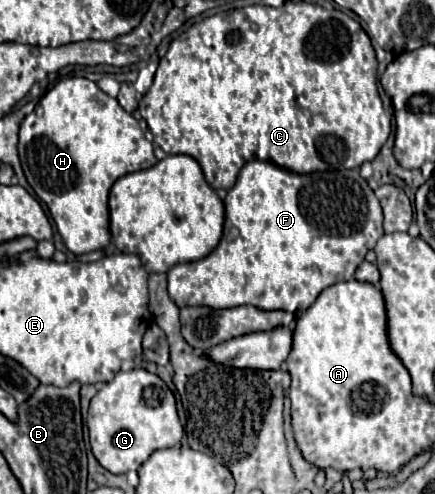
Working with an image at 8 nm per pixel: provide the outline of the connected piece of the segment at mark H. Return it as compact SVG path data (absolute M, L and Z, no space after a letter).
M85 77L63 79L41 97L33 113L27 115L21 123L19 157L29 185L49 207L49 213L57 225L59 235L63 237L65 247L75 255L105 249L111 243L107 207L111 185L127 173L149 169L157 163L153 145L145 139L145 133L141 131L137 119L129 115L115 97L109 97L97 87L97 83Z

